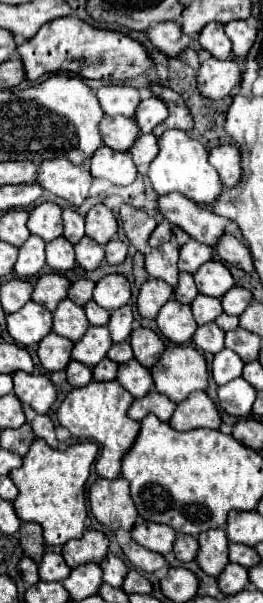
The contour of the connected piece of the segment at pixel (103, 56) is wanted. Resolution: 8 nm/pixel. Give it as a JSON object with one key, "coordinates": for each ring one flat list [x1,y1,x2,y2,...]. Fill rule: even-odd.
{"coordinates":[[59,17,41,27,35,37,27,39,23,45,17,45,17,55,23,63,25,79,37,81,43,75,67,71,75,73,83,79,99,79,99,81,125,81,131,77,145,75,147,69,153,69,153,61,149,59,143,45,121,35,117,31,95,29,79,17]]}

